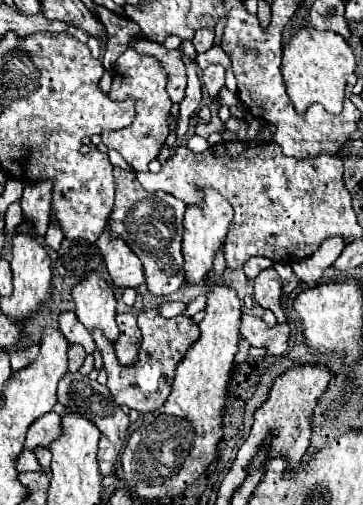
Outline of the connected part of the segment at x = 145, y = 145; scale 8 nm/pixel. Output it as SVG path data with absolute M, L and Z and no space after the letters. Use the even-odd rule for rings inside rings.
M129 48L119 60L113 64L113 86L109 90L111 100L123 100L127 96L133 96L137 100L137 116L135 122L129 128L115 130L115 132L101 132L101 140L107 148L117 150L127 164L135 172L147 172L148 164L157 158L161 146L165 144L165 138L169 134L169 110L171 110L171 98L167 96L165 84L167 84L167 72L163 72L163 66L155 56L139 54L135 48Z

